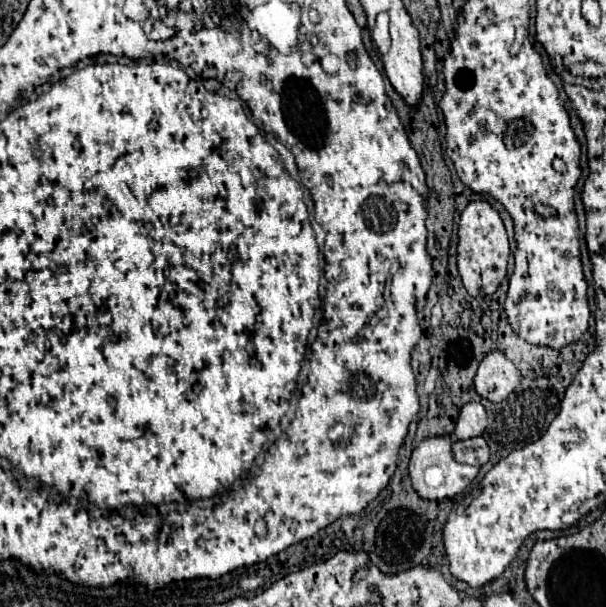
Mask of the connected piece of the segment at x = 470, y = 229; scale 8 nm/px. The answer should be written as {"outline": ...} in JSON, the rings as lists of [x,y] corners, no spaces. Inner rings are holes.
{"outline":[[[487,201],[469,203],[461,213],[459,245],[457,245],[457,267],[469,295],[491,297],[507,275],[507,259],[509,259],[509,239],[499,213]]]}

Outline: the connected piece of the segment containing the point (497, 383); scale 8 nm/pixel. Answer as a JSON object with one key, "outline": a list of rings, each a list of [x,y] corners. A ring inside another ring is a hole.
{"outline":[[[502,351],[488,353],[479,363],[475,375],[475,391],[479,397],[501,403],[515,391],[521,381],[521,373]]]}

